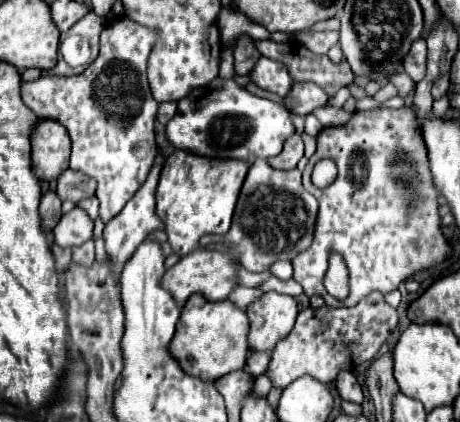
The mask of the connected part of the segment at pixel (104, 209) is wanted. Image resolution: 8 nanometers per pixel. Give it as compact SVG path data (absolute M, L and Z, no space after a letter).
M126 16L110 22L100 36L100 54L98 58L78 76L40 76L34 82L22 82L22 100L38 116L58 120L66 126L72 138L72 158L70 168L86 174L96 180L96 196L100 200L100 218L108 222L114 218L128 198L132 198L138 188L146 182L148 172L154 166L158 156L154 142L154 118L158 102L150 94L146 80L146 60L156 42L156 32L140 26Z

